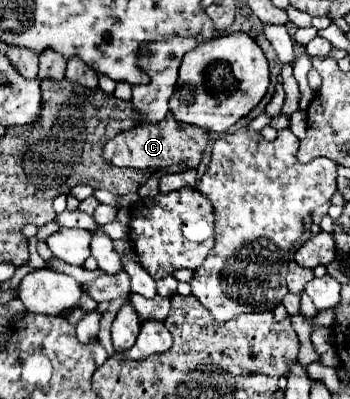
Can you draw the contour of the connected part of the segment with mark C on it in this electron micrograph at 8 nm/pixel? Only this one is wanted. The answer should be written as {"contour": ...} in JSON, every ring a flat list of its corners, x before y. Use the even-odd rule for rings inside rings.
{"contour":[[166,116,158,124,150,126,136,126,132,130,120,132,104,146,104,160,118,168,134,168,134,170,162,170,172,164,184,162,186,168,198,168,202,160,202,152,208,144,208,132,198,130,196,126,180,124,174,120,174,116]]}

